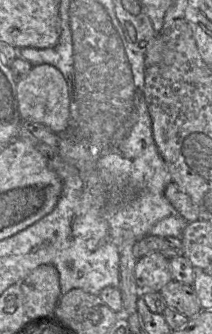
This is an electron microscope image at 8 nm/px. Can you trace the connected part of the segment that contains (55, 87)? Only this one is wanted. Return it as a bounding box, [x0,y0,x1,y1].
[17,64,70,134]

